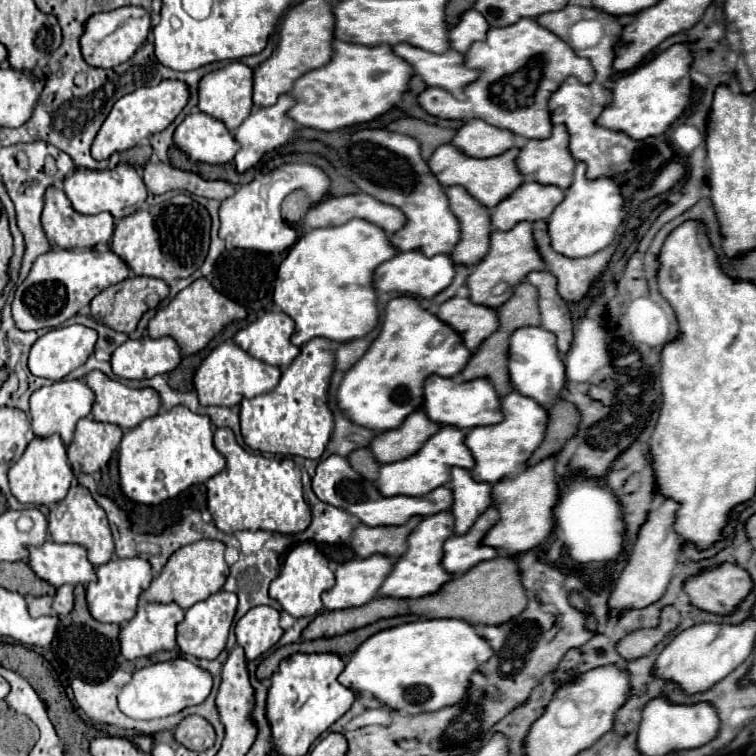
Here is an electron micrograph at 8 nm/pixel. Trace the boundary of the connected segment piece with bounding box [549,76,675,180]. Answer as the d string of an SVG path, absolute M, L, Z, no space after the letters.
M569 76L557 92L549 98L549 110L551 110L551 122L553 124L565 124L571 136L569 150L575 160L581 160L587 164L587 178L603 178L609 170L617 170L619 174L627 172L639 172L639 174L657 174L665 164L673 160L673 146L663 136L651 136L645 140L633 140L625 132L607 130L597 124L597 118L603 110L603 102L611 100L611 90L603 90L601 94L593 94L589 84L583 84L575 80L575 76Z

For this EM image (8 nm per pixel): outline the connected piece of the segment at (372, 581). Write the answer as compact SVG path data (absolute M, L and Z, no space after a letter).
M369 556L345 562L335 572L335 586L323 592L323 604L327 610L343 610L363 606L373 600L391 572L393 560L389 556Z

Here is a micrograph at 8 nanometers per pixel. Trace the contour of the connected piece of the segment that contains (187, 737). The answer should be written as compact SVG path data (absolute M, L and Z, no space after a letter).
M187 716L175 728L175 740L189 750L207 750L215 744L215 730L203 716Z

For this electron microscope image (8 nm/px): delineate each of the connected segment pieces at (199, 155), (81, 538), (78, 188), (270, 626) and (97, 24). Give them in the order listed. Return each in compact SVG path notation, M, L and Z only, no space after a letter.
M205 112L189 114L173 134L175 144L189 154L191 160L207 164L225 164L235 156L235 140L221 120L207 116Z
M71 486L67 496L59 502L65 506L63 514L57 516L57 510L53 508L51 514L49 514L49 536L53 542L59 542L59 544L81 544L87 548L89 552L89 560L95 564L95 566L101 566L105 562L109 562L115 554L115 542L111 540L111 528L107 524L107 516L103 512L103 508L99 508L99 504L95 504L91 492L87 492L87 488L83 486Z
M117 164L111 170L75 170L63 180L63 190L79 214L111 212L115 220L139 210L147 198L147 186L131 164Z
M255 606L237 622L237 644L243 646L247 660L255 660L279 642L285 632L279 624L279 618L279 610L271 606Z
M123 6L111 12L95 14L87 20L81 36L81 52L87 64L97 68L115 68L127 62L135 50L147 40L151 30L151 14L141 6Z

